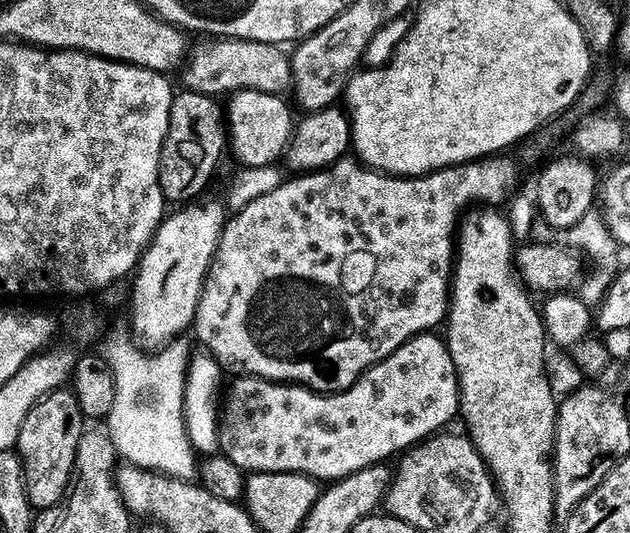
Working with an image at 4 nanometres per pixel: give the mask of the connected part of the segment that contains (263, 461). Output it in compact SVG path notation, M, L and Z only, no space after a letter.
M436 334L415 336L413 340L403 344L394 354L390 354L390 358L386 358L381 364L376 364L371 370L365 372L364 377L358 382L354 382L354 386L350 386L350 390L345 392L321 394L311 392L308 388L302 388L299 384L276 384L273 380L259 380L256 376L241 376L231 382L233 383L232 389L229 392L227 389L226 399L222 404L220 452L226 458L230 458L230 462L234 462L234 466L241 468L245 474L253 472L282 474L283 472L289 472L290 474L312 476L321 482L344 480L370 466L391 461L391 456L397 455L396 457L399 457L401 454L423 444L429 438L443 433L447 429L444 427L452 419L457 419L460 416L460 380L456 377L456 367L452 365L452 358L448 355L447 343L441 337L439 340Z

